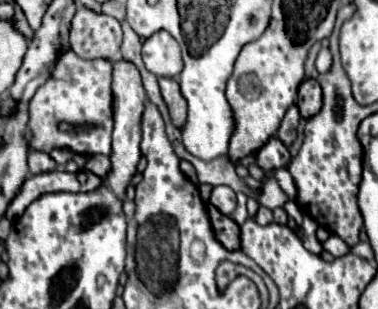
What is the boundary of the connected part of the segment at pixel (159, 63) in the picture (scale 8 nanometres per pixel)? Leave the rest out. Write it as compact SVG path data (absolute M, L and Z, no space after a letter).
M158 31L144 41L144 65L156 77L176 77L182 71L180 45L168 31Z

